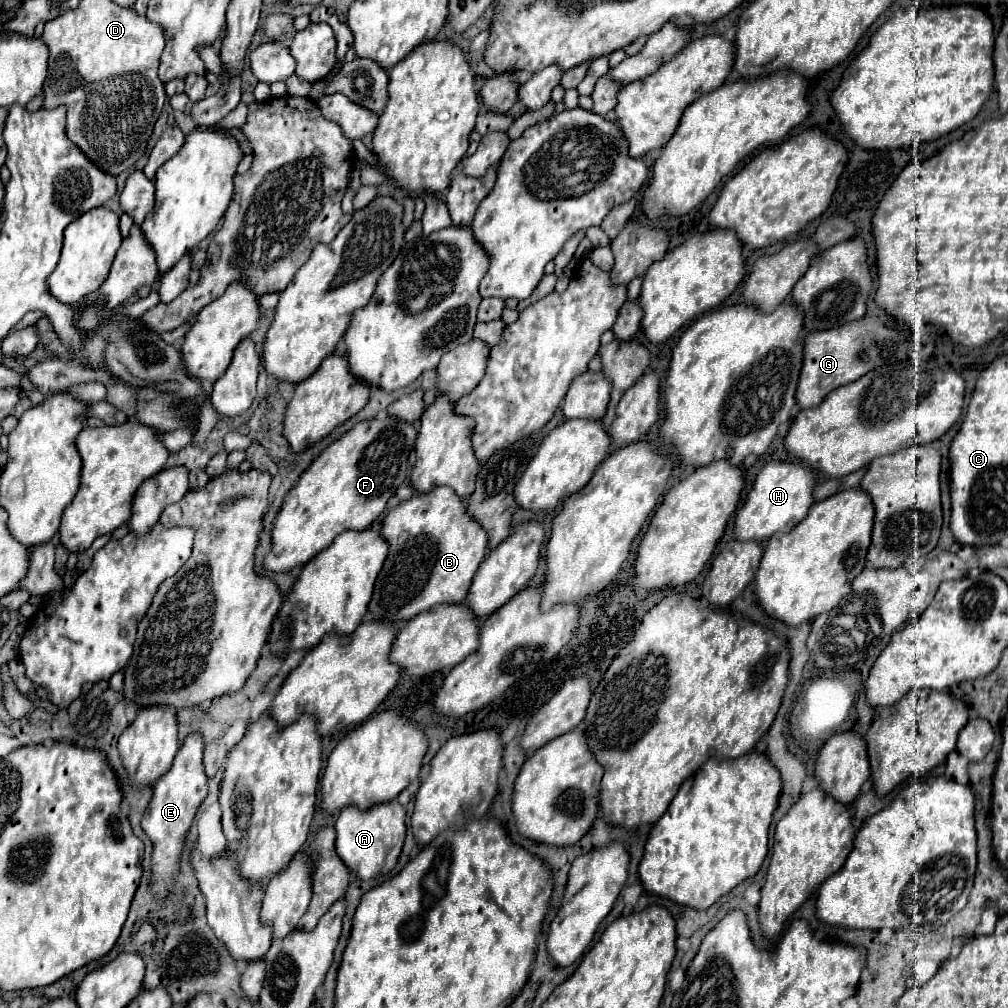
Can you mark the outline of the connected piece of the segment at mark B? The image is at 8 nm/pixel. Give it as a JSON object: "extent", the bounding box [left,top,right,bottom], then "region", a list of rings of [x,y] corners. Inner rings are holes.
{"extent":[368,487,488,623],"region":[[[438,487],[430,493],[418,493],[412,499],[402,501],[386,515],[382,523],[382,535],[388,539],[390,551],[376,579],[374,597],[368,609],[374,619],[386,623],[410,621],[420,611],[426,611],[438,603],[462,603],[480,563],[488,553],[488,535],[480,531],[480,523],[472,523],[472,519],[464,515],[464,499],[460,499],[448,487]]]}

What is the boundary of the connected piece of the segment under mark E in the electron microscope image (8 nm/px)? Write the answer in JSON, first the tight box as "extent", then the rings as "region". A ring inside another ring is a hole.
{"extent":[142,731,208,899],"region":[[[194,731],[186,737],[182,747],[178,749],[174,763],[168,773],[164,773],[154,785],[152,785],[152,801],[142,817],[142,829],[154,843],[154,853],[152,853],[152,891],[158,899],[164,899],[168,889],[172,887],[172,877],[178,873],[178,857],[182,853],[182,843],[184,837],[192,825],[194,813],[202,799],[208,793],[208,777],[204,773],[202,765],[202,751],[204,751],[204,741],[202,733]]]}

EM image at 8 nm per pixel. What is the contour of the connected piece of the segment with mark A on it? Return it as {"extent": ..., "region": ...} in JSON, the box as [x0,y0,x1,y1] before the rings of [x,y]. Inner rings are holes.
{"extent":[334,799,406,879],"region":[[[396,799],[372,805],[368,809],[356,809],[356,805],[348,805],[340,811],[334,829],[336,851],[346,867],[354,871],[360,879],[372,879],[378,875],[386,875],[394,869],[406,837],[406,811]]]}

